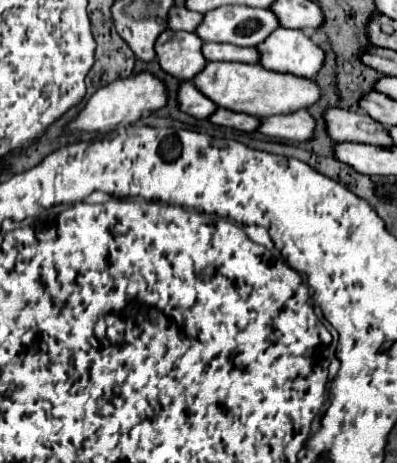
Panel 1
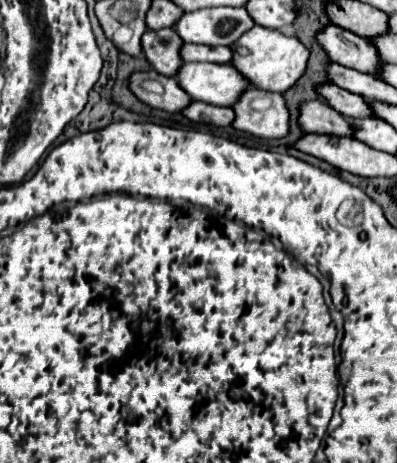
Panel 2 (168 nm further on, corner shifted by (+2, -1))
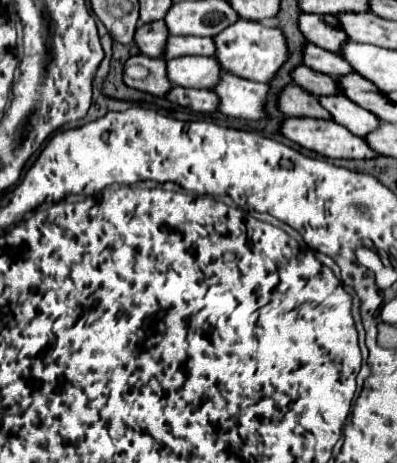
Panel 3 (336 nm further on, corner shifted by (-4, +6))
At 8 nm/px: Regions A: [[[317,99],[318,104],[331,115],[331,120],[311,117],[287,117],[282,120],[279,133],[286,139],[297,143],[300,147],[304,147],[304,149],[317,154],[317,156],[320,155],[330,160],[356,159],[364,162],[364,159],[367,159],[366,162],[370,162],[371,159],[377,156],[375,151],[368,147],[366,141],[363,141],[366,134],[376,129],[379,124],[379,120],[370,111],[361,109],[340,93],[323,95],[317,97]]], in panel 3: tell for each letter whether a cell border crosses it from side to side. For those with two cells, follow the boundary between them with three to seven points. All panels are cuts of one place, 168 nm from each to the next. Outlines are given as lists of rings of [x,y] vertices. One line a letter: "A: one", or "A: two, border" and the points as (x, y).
A: two, border (331, 120), (347, 129), (362, 138)

